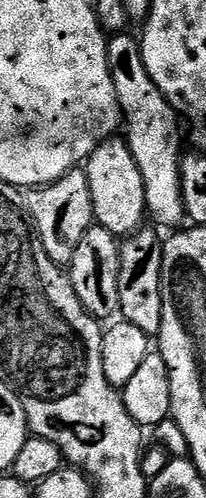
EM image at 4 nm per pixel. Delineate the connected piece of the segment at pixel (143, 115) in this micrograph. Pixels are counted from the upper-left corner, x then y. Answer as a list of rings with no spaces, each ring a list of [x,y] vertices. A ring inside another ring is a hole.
[[[125,32],[108,38],[108,67],[112,69],[116,98],[120,101],[120,109],[126,119],[126,130],[128,126],[126,141],[134,156],[134,164],[138,164],[138,172],[142,172],[147,213],[151,221],[153,218],[157,227],[179,227],[179,222],[186,218],[180,187],[182,122],[158,84],[154,84],[150,72],[146,72],[146,64],[140,55],[140,43],[130,35]]]

